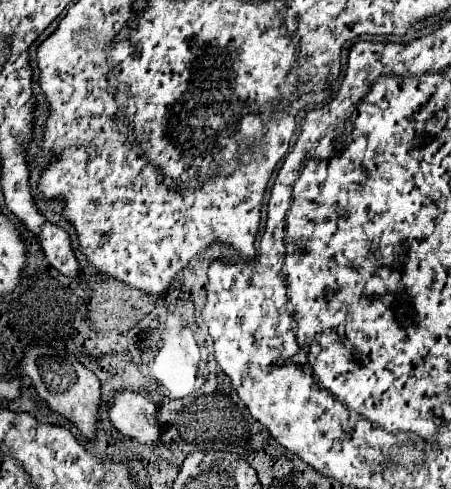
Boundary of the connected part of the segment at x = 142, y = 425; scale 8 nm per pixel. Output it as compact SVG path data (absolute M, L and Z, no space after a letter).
M118 389L112 395L108 415L112 425L122 435L132 437L144 445L154 445L158 441L160 427L156 423L156 407L142 393Z

